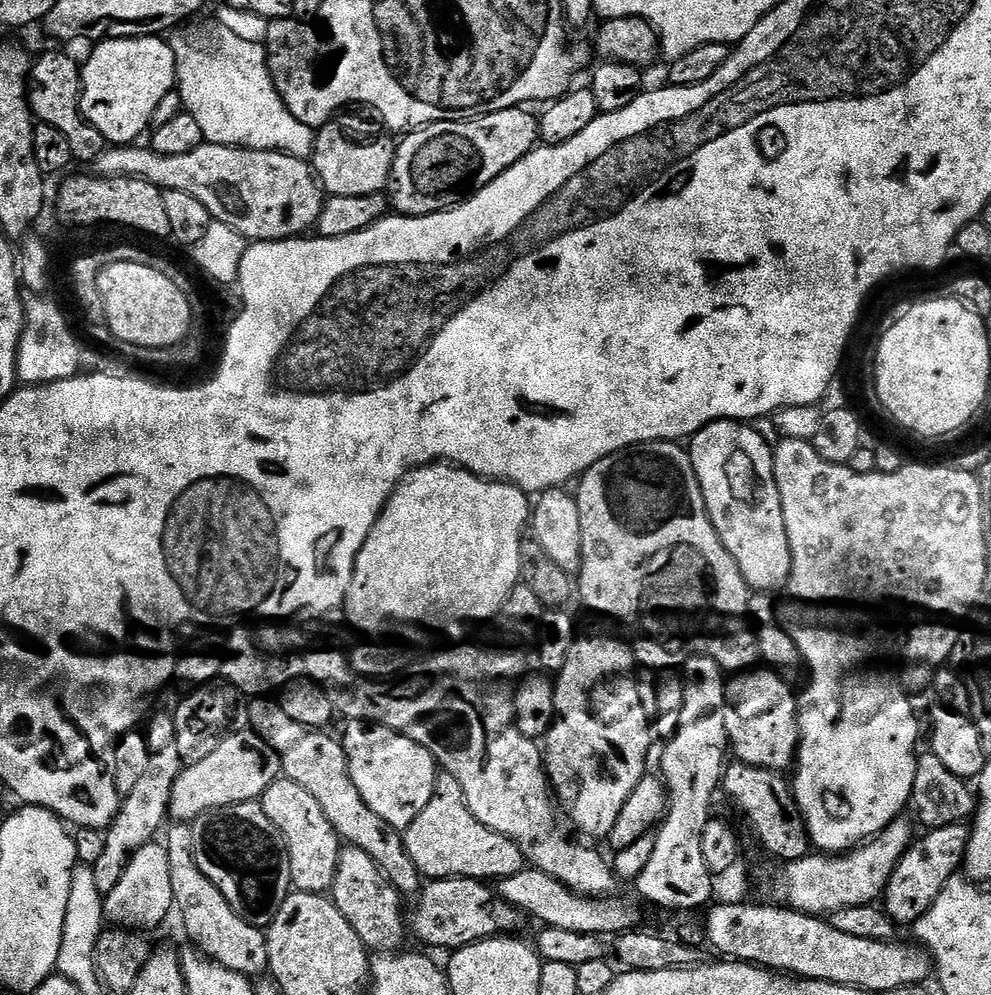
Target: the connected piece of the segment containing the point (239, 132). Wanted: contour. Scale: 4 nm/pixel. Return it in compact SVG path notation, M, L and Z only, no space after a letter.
M218 22L211 23L196 31L183 29L175 33L170 42L175 54L176 91L180 95L181 107L201 127L205 143L284 152L288 156L309 159L316 141L315 129L300 122L286 106L269 70L267 47L236 37Z

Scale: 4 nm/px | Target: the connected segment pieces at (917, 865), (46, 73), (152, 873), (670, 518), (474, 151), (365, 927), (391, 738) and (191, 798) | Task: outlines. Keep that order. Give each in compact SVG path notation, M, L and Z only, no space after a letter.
M967 823L951 824L941 828L927 829L921 840L920 837L913 839L904 852L903 858L898 862L898 866L892 871L890 882L884 888L882 907L888 913L889 918L892 919L893 924L897 926L903 926L903 924L915 925L916 920L922 918L922 914L926 914L926 910L930 910L930 906L934 906L934 902L938 898L938 894L942 894L946 882L950 882L961 871L966 846L968 845L969 831L970 828Z
M48 52L45 56L36 56L32 66L32 78L28 90L28 101L32 115L39 123L58 126L62 134L70 141L73 161L80 160L88 166L95 165L106 147L104 135L93 124L84 119L80 111L80 74L82 68L72 56L64 52Z
M153 842L132 855L122 882L104 898L104 918L109 925L129 930L156 928L168 915L173 915L174 901L170 890L170 862L163 843Z
M651 440L645 444L635 444L594 462L594 466L587 468L581 476L581 489L576 497L582 518L582 558L578 573L578 600L580 596L581 602L590 611L601 612L602 615L624 624L625 630L628 631L627 639L630 641L632 655L635 656L637 665L645 669L676 670L691 656L708 656L725 673L747 672L755 669L760 660L756 632L748 629L749 621L744 617L748 610L750 589L748 583L742 578L742 570L738 570L738 562L734 562L730 550L726 550L722 538L718 538L714 530L712 519L709 518L706 510L706 502L702 498L702 490L698 486L698 478L694 474L692 457L685 449L683 452L680 447L679 443L671 440Z
M524 106L498 110L494 114L485 116L475 116L473 120L443 120L437 124L425 124L423 128L418 128L414 132L409 132L396 145L396 157L392 167L392 179L390 181L390 204L399 215L402 216L429 216L435 212L447 212L449 208L456 207L457 204L468 199L474 192L485 188L494 178L501 176L510 166L514 166L523 156L527 156L533 148L537 147L540 126L535 115L528 113L529 109Z
M351 846L341 847L330 899L342 914L342 918L346 918L350 926L354 926L354 934L362 938L369 953L396 954L405 947L406 908L404 912L403 906L400 905L402 894L384 877L384 872L376 865L374 858L366 854L366 850Z
M352 720L342 735L346 758L350 766L350 778L362 794L362 802L390 826L398 829L409 828L426 810L426 804L434 794L434 782L438 775L435 758L418 742L398 734L381 724L367 724L364 720Z
M251 730L235 732L218 746L218 750L214 750L214 754L180 771L178 782L174 782L174 794L170 796L168 815L176 822L191 822L215 808L259 801L280 775L278 754L274 754L272 747L259 734Z

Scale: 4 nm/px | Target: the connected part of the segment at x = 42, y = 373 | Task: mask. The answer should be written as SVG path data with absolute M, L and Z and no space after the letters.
M40 294L24 296L24 333L16 351L16 378L21 385L43 386L55 380L71 380L77 375L81 341L76 341L64 312Z

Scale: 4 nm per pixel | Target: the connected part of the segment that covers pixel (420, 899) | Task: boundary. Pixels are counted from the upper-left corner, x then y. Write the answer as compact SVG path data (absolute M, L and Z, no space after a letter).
M455 876L445 880L428 880L415 897L416 909L410 912L410 932L424 944L432 948L448 948L455 950L475 944L477 940L490 940L493 936L506 936L519 933L519 928L526 923L523 912L518 911L510 902L500 896L495 887L489 886L483 880L471 880Z

